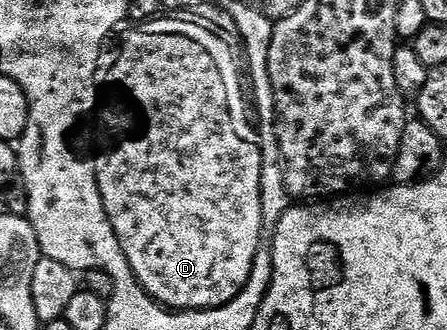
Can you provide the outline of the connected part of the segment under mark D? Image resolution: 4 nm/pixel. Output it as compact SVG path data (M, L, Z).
M148 18L145 24L137 26L133 32L128 32L124 36L124 41L120 44L120 57L112 66L112 73L108 76L108 98L103 99L102 105L98 110L100 116L100 128L104 131L104 145L100 148L100 157L95 157L96 181L98 190L102 194L104 209L108 215L110 226L114 226L114 234L130 262L133 274L136 275L136 281L147 290L148 295L156 301L157 304L164 305L169 310L199 310L202 308L221 308L223 304L229 304L234 297L246 286L246 282L252 273L254 258L258 254L258 242L262 234L262 198L260 197L260 179L262 178L262 149L260 148L260 138L257 129L252 129L252 124L248 121L248 112L244 109L244 92L240 89L241 69L234 66L233 60L230 59L230 50L226 50L222 38L214 38L212 29L194 22L170 22L163 18Z

